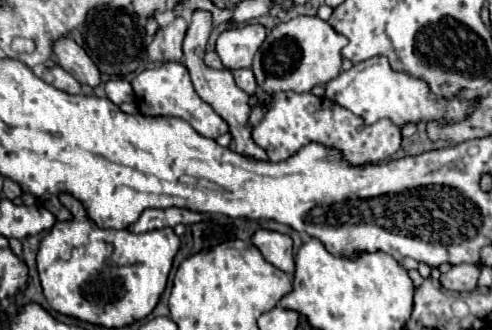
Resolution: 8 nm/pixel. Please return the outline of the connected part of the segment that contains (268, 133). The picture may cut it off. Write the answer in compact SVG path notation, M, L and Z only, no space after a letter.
M284 91L274 95L274 101L268 107L264 119L260 121L260 125L254 127L252 139L268 153L270 161L284 161L308 143L324 143L328 147L336 147L352 165L380 163L390 159L400 149L402 133L400 127L392 121L380 119L358 131L360 125L364 125L360 117L324 97L314 97L312 93L298 95L292 91Z

